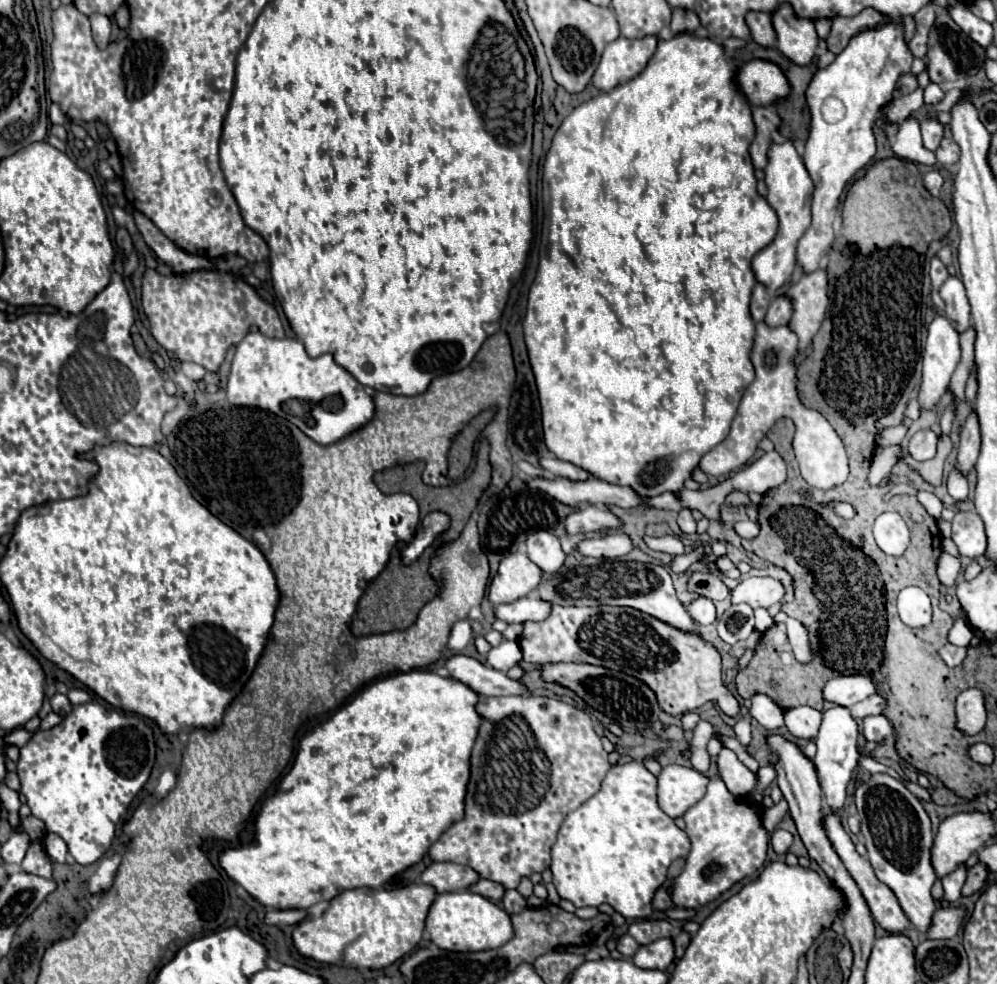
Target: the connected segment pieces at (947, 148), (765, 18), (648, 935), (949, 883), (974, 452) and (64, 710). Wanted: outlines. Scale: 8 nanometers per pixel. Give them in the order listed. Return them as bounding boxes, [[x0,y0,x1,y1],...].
[[935,139,959,165],[747,11,777,47],[629,919,673,945],[941,865,967,903],[957,411,981,475],[51,693,73,717]]

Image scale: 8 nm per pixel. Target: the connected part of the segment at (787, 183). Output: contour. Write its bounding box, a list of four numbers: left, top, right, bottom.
[751,141,813,293]

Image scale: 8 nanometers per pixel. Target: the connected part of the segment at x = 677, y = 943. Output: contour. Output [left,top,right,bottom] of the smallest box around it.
[673,930,690,959]

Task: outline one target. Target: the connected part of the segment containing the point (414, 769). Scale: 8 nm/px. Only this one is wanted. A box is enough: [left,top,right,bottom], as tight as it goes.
[219,671,479,911]

